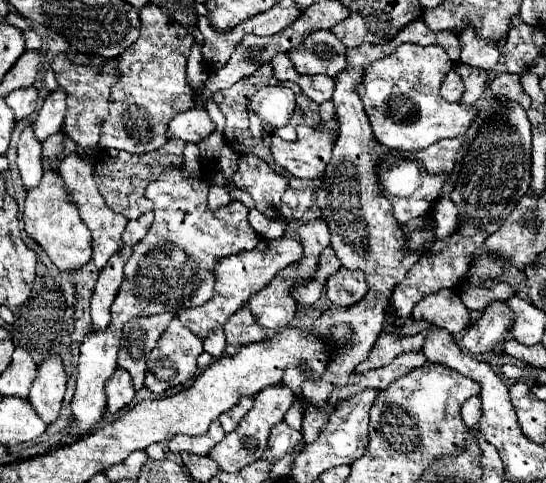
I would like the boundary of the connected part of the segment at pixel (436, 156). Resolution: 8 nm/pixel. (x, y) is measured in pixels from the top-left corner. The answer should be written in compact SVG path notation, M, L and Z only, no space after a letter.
M423 19L409 23L405 29L399 31L399 35L393 41L389 41L385 45L365 45L363 43L363 45L347 49L347 69L345 69L345 73L335 77L335 93L333 93L335 117L339 123L339 137L333 147L333 159L327 165L327 173L315 189L315 203L321 207L321 213L329 225L331 249L339 257L341 265L351 265L351 269L361 269L365 273L369 293L357 305L351 305L345 309L333 309L333 305L331 305L313 323L313 329L317 329L317 333L325 333L325 329L329 329L329 325L347 323L353 329L353 345L349 345L349 349L345 349L345 353L337 353L337 361L333 361L333 365L329 365L329 373L325 373L325 377L319 383L303 381L303 387L297 393L297 397L303 403L303 409L327 405L327 399L333 393L333 389L339 385L345 385L349 375L353 373L353 369L369 355L371 347L375 345L377 337L381 335L381 325L385 321L385 317L383 317L385 301L391 297L393 287L407 275L407 271L417 263L417 257L419 257L417 253L409 255L409 253L403 253L403 249L401 249L405 235L393 217L391 201L383 195L383 189L381 189L379 177L377 177L377 165L381 163L381 159L389 159L389 157L395 157L395 159L401 157L401 159L411 159L411 161L421 159L421 165L429 173L443 173L445 165L455 163L455 155L463 143L463 139L443 139L441 143L433 143L431 147L427 147L423 151L399 153L399 151L391 151L391 149L383 147L375 139L369 117L363 111L363 103L356 91L357 85L359 85L365 69L373 61L385 59L387 55L391 55L397 49L397 45L401 45L405 41L422 46L442 46L451 61L458 62L460 60L457 35L449 30L429 31L425 27Z

